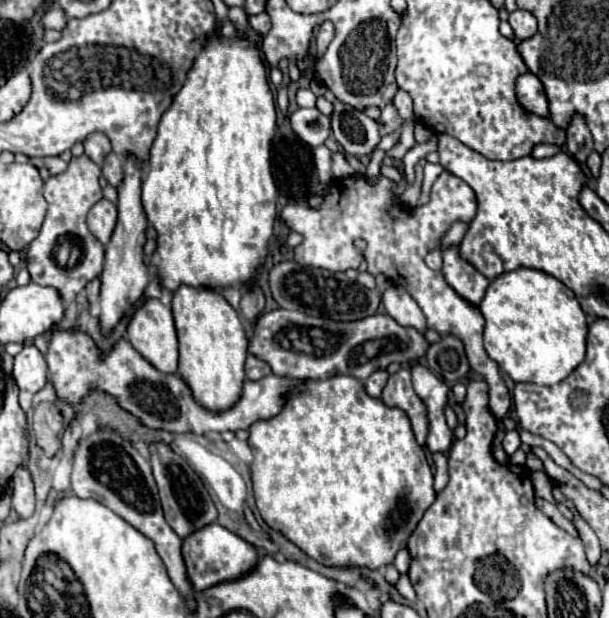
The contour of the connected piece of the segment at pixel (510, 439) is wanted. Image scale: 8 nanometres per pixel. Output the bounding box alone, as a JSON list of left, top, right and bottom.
[503,430,521,456]

